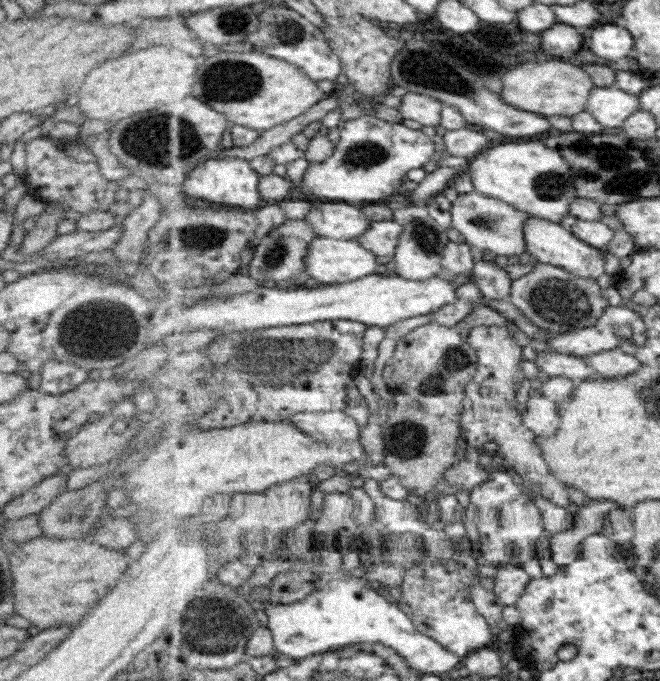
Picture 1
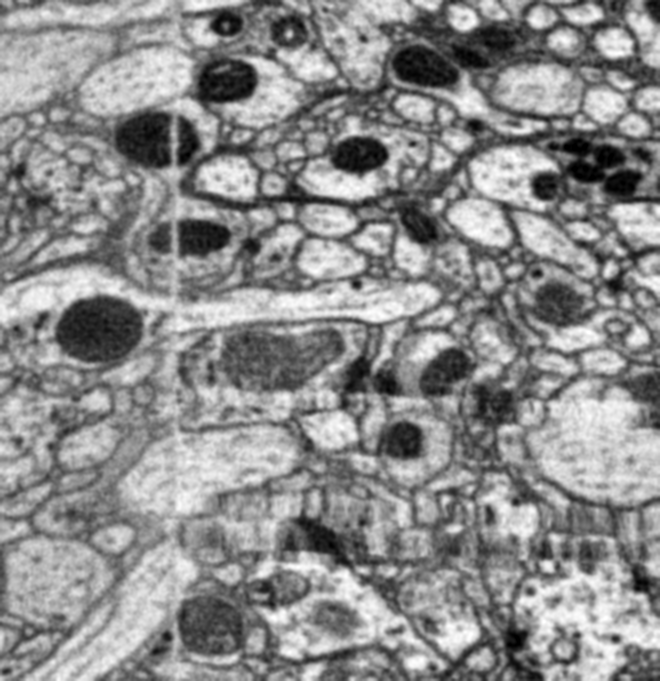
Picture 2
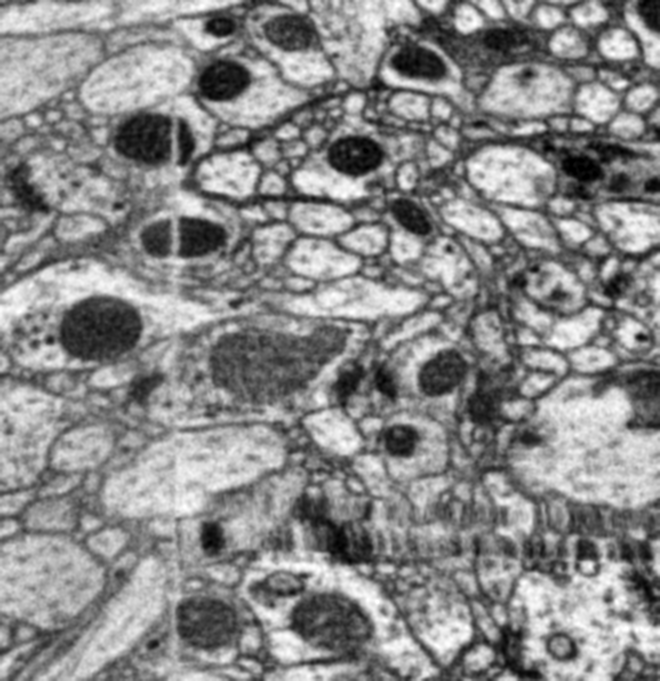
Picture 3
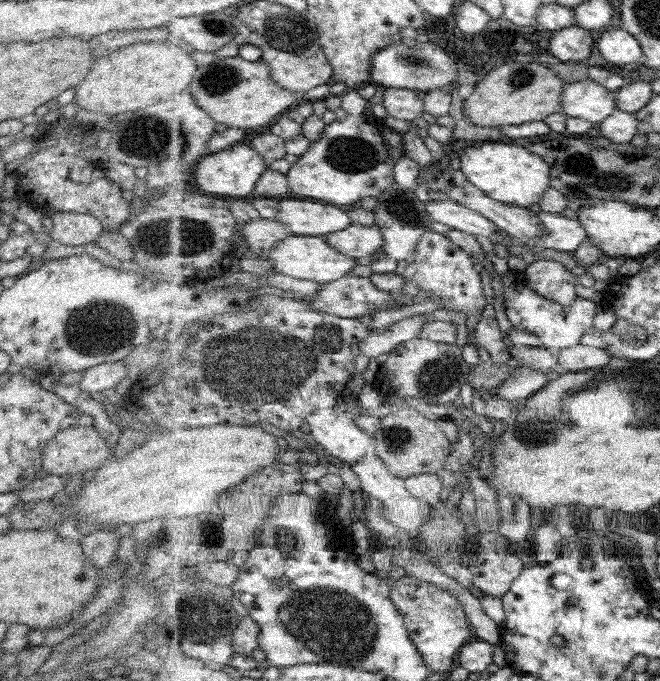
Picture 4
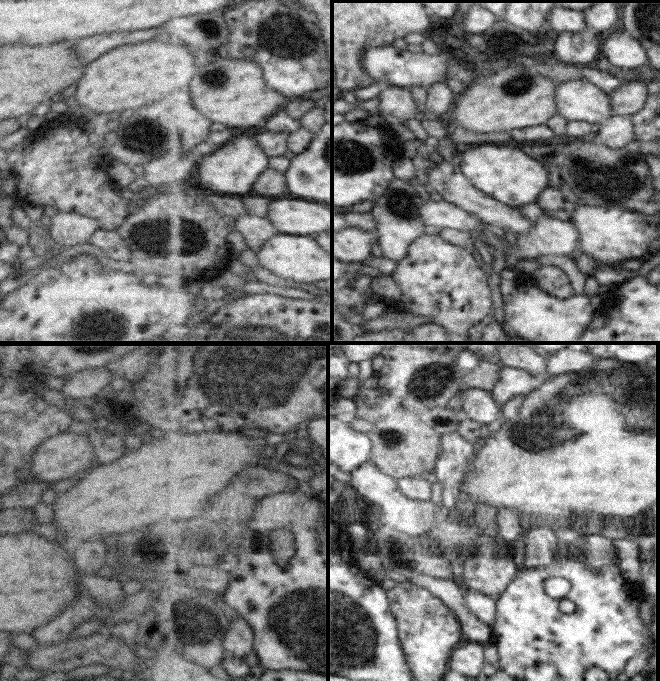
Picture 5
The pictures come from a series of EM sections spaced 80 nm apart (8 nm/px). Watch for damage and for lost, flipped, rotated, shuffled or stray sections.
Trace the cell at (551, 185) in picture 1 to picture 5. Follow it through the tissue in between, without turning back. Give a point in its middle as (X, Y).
(508, 174)

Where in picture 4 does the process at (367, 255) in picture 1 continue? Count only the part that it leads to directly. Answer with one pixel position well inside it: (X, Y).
(305, 258)

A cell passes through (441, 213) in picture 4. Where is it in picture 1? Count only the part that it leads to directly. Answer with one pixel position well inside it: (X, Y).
(488, 224)

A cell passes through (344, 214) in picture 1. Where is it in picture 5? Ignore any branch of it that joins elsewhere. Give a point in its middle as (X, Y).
(294, 217)

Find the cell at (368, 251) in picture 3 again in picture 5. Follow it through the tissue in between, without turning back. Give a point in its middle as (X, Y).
(350, 244)

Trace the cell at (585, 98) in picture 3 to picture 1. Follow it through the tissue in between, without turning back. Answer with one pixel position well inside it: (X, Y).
(611, 106)

